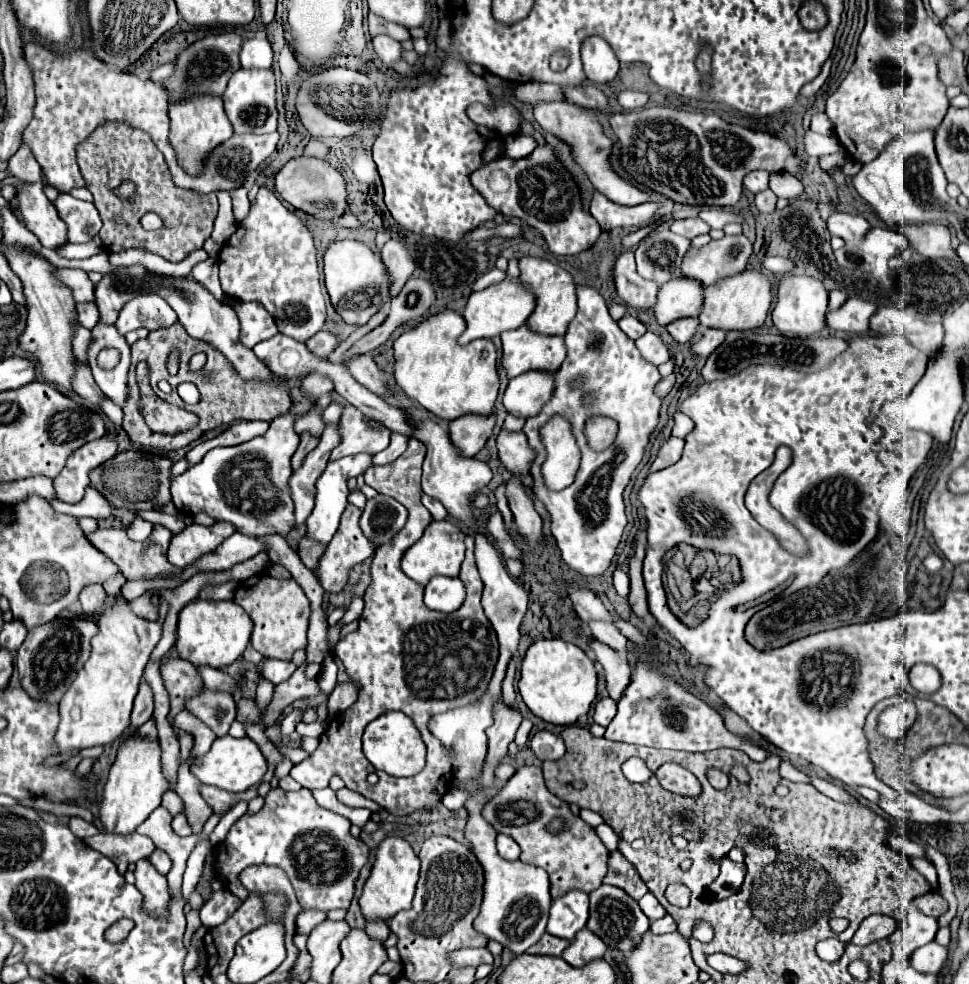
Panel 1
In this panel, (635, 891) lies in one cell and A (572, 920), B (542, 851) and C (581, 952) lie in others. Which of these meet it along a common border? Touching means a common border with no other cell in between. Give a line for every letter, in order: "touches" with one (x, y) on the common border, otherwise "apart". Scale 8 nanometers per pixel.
A: apart
B: touches (607, 867)
C: apart

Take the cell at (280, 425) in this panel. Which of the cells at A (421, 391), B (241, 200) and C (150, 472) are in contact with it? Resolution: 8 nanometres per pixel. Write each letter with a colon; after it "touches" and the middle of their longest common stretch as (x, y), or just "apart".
A: apart
B: apart
C: touches (170, 489)

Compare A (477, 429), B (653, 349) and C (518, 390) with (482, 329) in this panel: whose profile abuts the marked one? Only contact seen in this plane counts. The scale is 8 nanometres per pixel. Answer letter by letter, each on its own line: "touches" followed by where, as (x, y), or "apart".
A: apart
B: apart
C: apart

